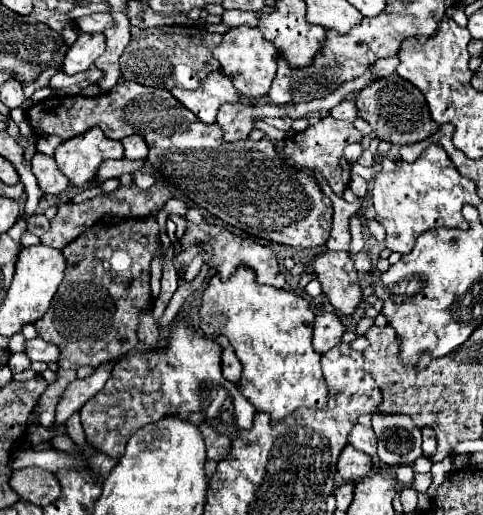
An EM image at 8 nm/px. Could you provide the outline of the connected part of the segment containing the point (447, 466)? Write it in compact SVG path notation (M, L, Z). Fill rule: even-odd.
M445 458L440 462L432 464L431 474L432 483L427 490L427 494L430 499L434 499L436 496L436 490L443 483L443 481L448 478L455 471L454 463L452 458Z

